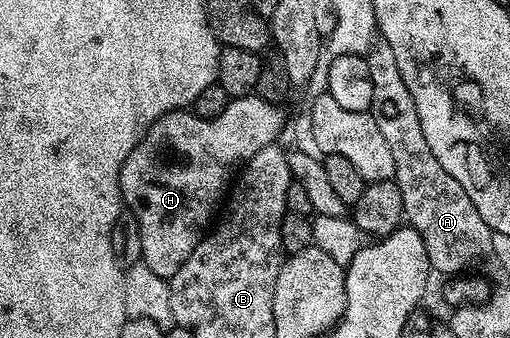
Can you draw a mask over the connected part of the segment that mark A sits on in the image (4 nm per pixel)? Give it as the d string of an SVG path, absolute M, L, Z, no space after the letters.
M384 41L375 42L368 55L370 72L372 73L372 105L370 116L380 125L380 133L384 133L384 141L388 141L388 149L392 149L394 162L394 182L400 189L400 197L404 197L404 217L420 233L421 240L428 252L431 268L438 274L459 275L471 270L482 259L491 256L493 245L493 231L486 221L472 205L472 197L464 193L464 185L452 177L436 161L428 141L424 141L424 129L420 129L420 117L416 113L416 101L412 101L412 93L408 93L408 85L404 85L404 76L400 74L400 65L396 65L396 53L392 53L392 45Z

